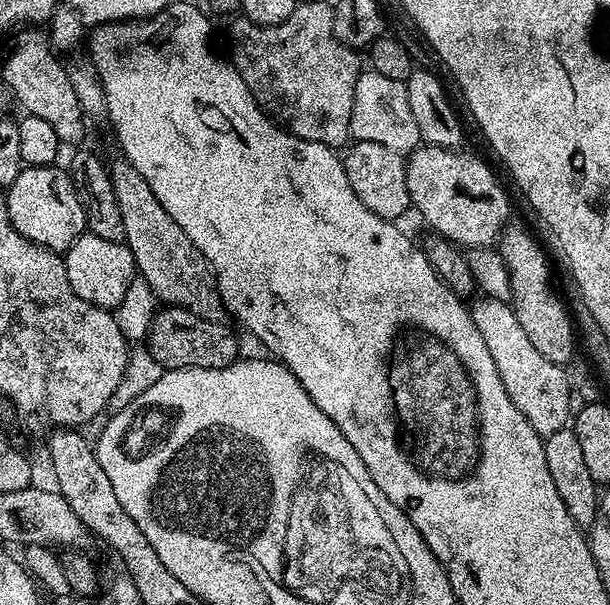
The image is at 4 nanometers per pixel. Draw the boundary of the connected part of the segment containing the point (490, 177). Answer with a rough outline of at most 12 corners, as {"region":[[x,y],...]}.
{"region":[[464,150],[406,157],[411,208],[456,246],[494,245],[511,204]]}

